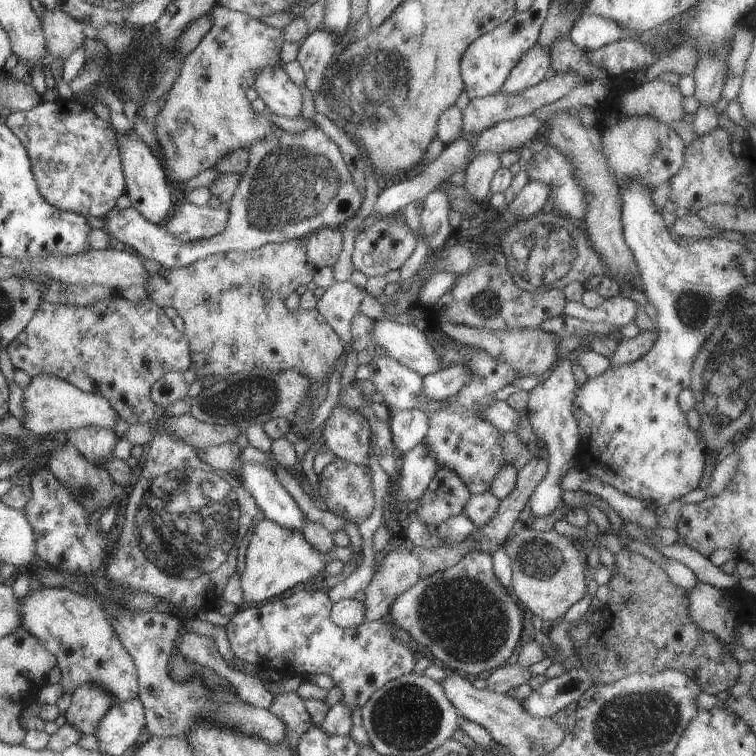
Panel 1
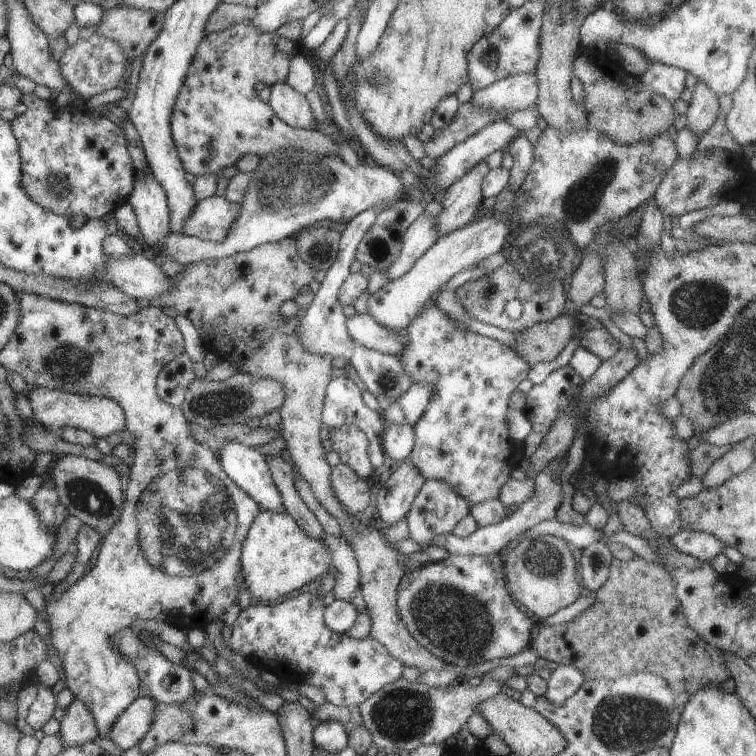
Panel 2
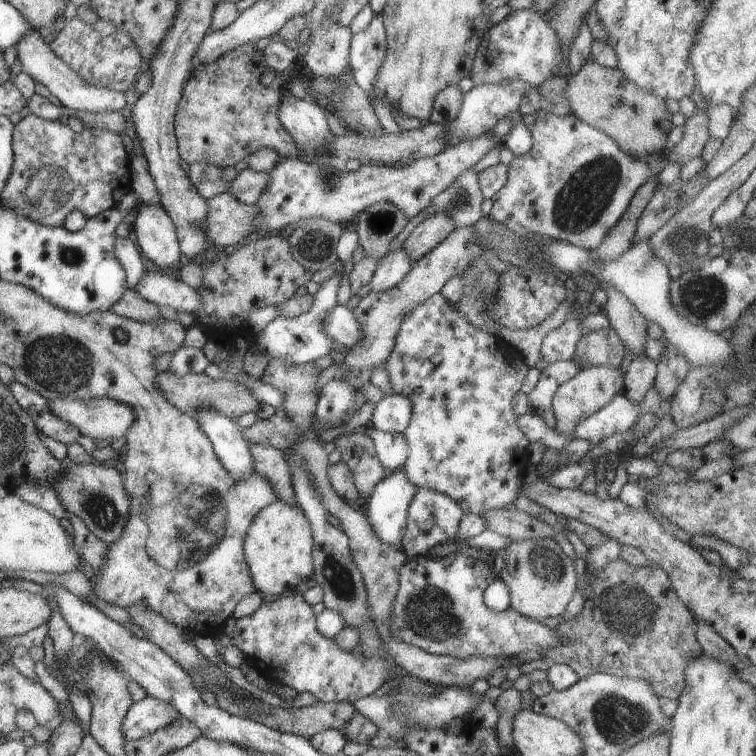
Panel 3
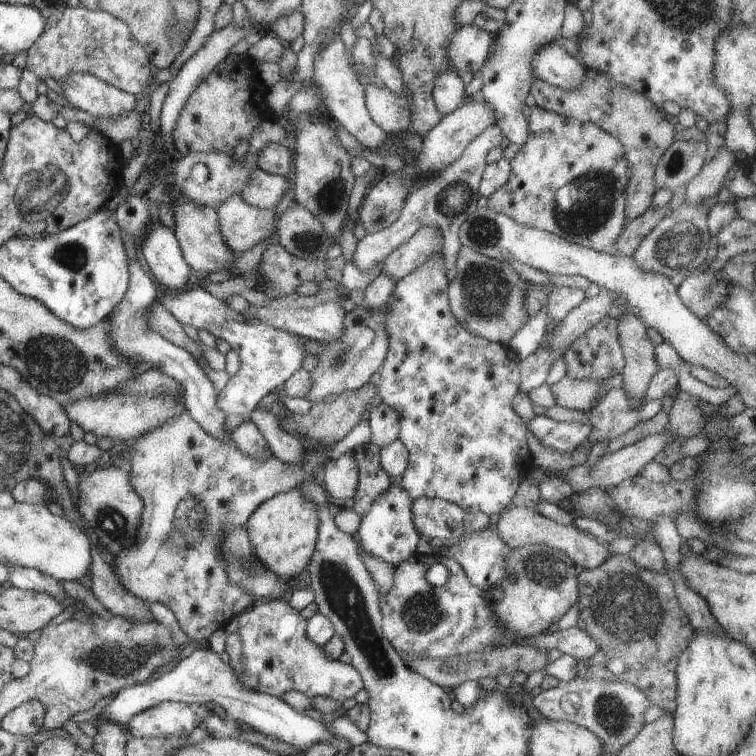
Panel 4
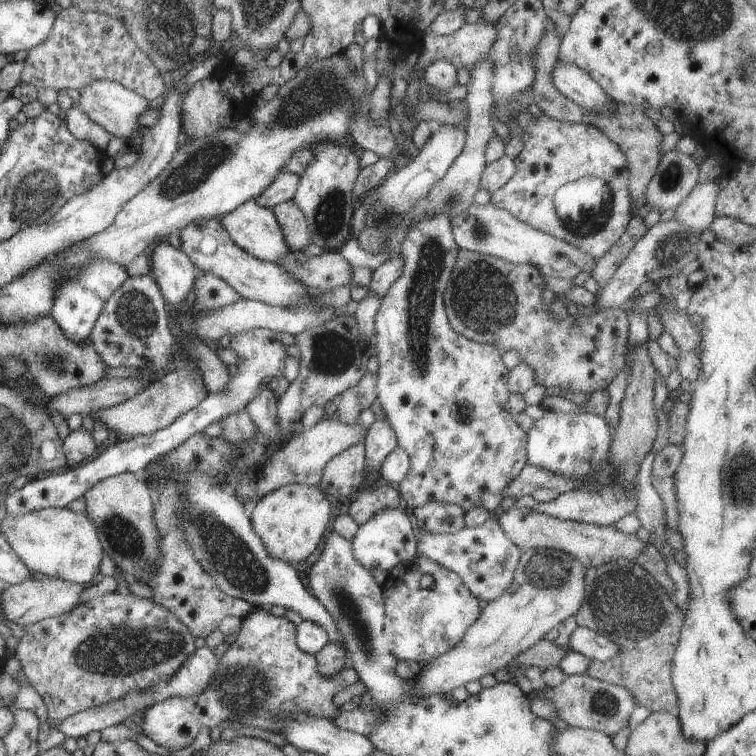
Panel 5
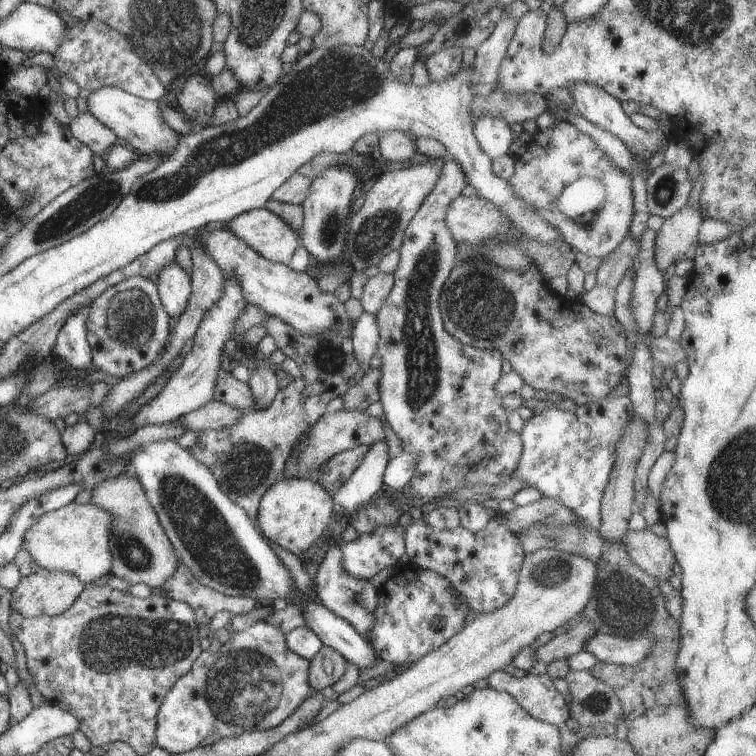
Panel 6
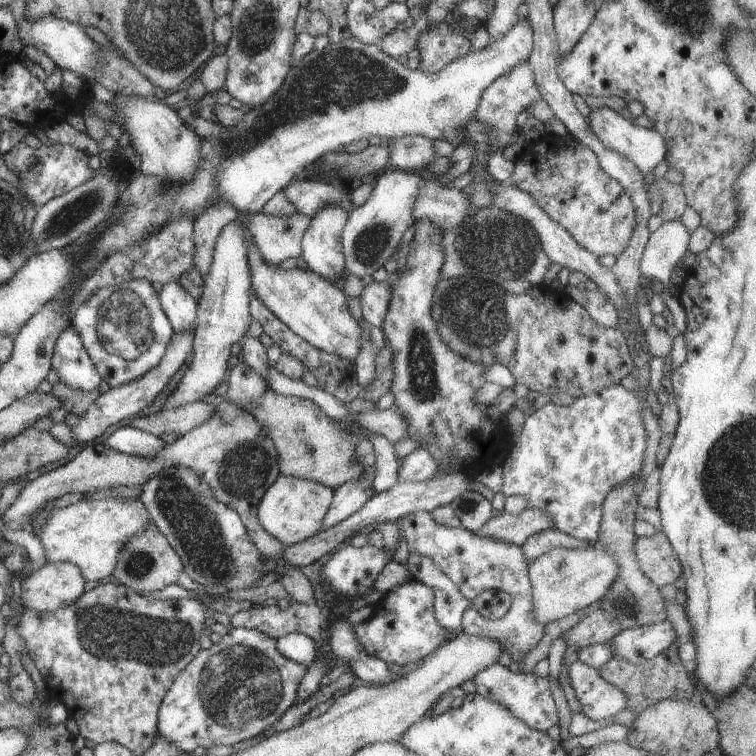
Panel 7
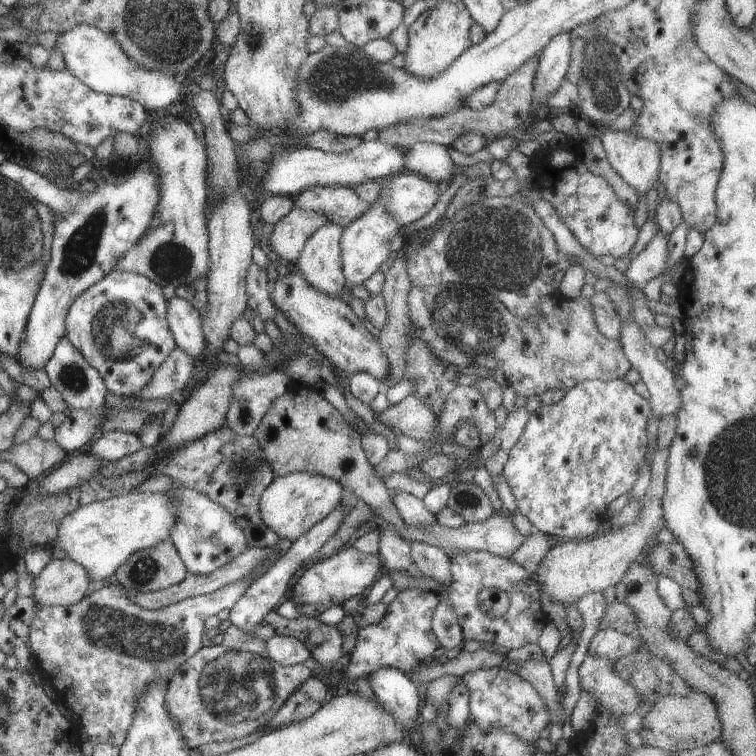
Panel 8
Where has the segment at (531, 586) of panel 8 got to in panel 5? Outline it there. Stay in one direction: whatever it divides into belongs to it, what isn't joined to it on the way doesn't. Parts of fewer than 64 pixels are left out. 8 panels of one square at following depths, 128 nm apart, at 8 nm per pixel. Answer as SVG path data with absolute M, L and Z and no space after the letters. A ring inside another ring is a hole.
M495 514L476 527L461 527L457 532L436 535L417 531L416 554L430 558L444 569L456 572L466 589L483 602L497 598L511 582L523 549L518 549L499 528Z

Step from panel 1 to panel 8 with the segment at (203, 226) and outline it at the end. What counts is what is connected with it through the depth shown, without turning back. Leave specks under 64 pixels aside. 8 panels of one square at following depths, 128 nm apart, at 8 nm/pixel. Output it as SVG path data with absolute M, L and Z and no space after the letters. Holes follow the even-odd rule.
M293 207L273 225L269 238L266 238L269 248L292 266L298 260L305 240L327 222L329 218L325 214Z

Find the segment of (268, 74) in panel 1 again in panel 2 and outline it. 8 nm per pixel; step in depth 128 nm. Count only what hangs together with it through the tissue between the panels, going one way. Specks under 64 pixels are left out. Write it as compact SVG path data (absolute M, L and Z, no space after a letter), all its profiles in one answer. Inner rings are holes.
M285 82L270 84L271 94L267 104L279 120L289 127L299 130L313 129L316 121L311 114L311 108L303 95L289 88Z

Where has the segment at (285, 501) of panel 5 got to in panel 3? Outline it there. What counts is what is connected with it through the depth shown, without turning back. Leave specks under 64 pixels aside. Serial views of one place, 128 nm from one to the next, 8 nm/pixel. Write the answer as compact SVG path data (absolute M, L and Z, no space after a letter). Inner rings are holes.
M279 498L263 506L255 514L245 534L242 548L251 581L261 597L289 593L313 571L313 538L309 522L299 506L291 506L289 502L285 504Z

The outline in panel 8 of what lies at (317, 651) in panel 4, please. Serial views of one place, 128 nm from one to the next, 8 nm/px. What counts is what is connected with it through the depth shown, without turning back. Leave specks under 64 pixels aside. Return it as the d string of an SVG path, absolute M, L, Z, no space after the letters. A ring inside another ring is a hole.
M231 625L223 632L221 644L209 648L202 647L175 670L169 680L163 706L169 712L171 720L179 724L188 748L193 749L209 742L233 741L248 736L259 729L259 726L263 726L277 712L277 708L312 676L312 672L302 663L283 667L265 658L265 648L261 639L251 636L247 638L241 630Z

